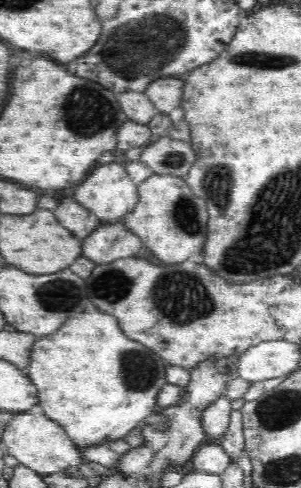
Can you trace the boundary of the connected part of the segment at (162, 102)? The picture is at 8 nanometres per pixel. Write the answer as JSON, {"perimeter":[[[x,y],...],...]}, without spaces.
{"perimeter":[[[159,77],[145,86],[144,92],[159,112],[169,114],[180,106],[182,82],[182,77]]]}

